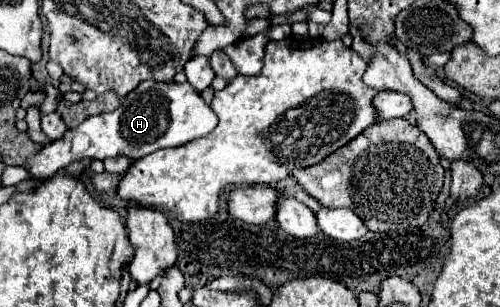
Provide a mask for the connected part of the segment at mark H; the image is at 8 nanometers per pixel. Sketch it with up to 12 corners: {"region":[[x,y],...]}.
{"region":[[144,80],[30,156],[40,182],[82,158],[138,160],[210,134],[190,82]]}

